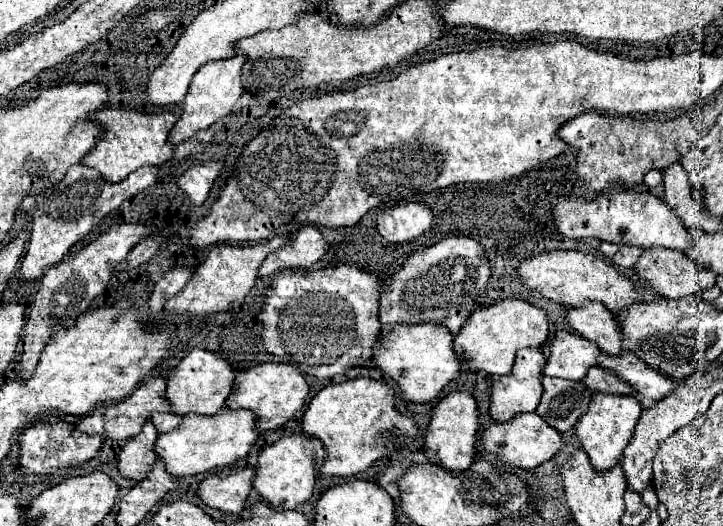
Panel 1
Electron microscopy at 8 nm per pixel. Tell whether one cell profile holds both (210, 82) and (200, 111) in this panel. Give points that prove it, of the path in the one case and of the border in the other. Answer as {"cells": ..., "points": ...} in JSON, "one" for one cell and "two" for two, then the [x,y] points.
{"cells":"one","points":[[217,100]]}

